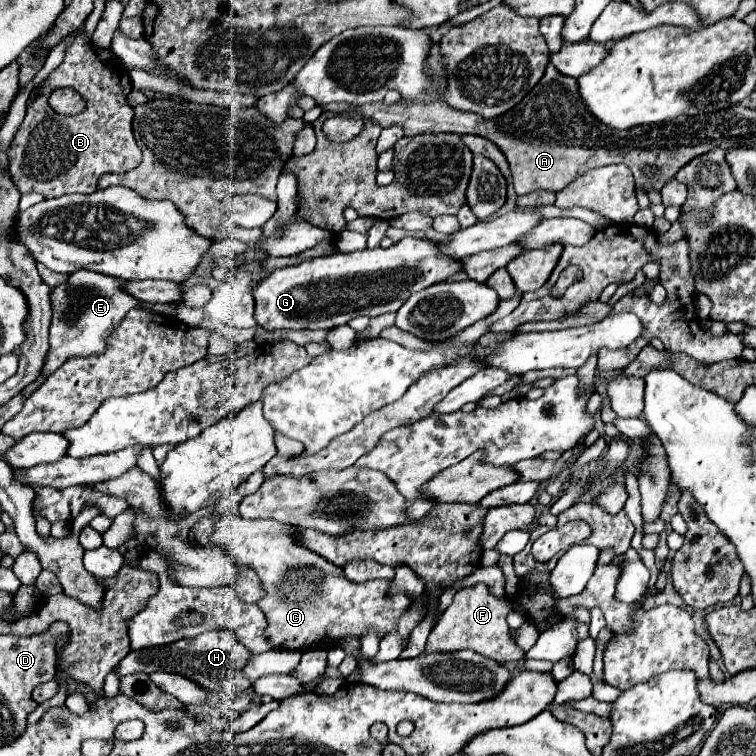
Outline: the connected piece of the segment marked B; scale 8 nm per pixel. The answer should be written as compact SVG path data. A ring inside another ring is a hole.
M83 33L73 41L73 45L67 49L65 61L47 77L45 85L39 91L39 97L29 103L27 115L7 149L9 155L9 171L13 183L17 183L17 189L21 193L41 193L47 197L61 197L65 193L93 193L97 189L97 181L105 173L123 174L135 169L141 163L141 149L135 143L133 137L133 115L135 109L127 103L127 95L131 91L131 79L127 75L125 65L109 51L99 49L83 39ZM57 87L71 87L81 93L81 97L87 101L87 109L75 117L61 117L53 113L53 109L47 103L47 97Z

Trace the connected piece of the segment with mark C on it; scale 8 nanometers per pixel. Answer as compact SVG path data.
M225 515L213 521L209 545L225 547L237 563L245 563L261 579L265 595L257 605L265 613L265 639L273 649L311 651L319 649L319 645L335 647L337 639L345 639L345 635L361 637L369 627L383 637L397 631L399 617L411 607L411 599L407 599L405 593L389 597L393 579L371 579L361 585L349 581L343 575L343 567L321 559L321 555L309 551L299 541L299 527L295 525Z

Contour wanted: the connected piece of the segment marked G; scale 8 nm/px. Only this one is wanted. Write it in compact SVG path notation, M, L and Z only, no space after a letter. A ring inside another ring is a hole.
M405 237L399 243L391 245L389 249L365 249L355 253L335 253L327 257L317 257L311 261L303 261L293 267L277 269L269 277L265 277L253 289L255 295L255 319L257 323L267 329L333 329L339 325L347 325L351 319L359 315L377 317L387 311L397 311L413 293L441 283L453 275L461 273L461 261L449 259L449 255L441 255L441 247L437 241L429 239L413 239Z

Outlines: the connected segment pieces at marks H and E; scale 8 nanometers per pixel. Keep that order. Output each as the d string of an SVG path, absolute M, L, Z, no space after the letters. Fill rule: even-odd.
M221 629L221 631L201 633L193 639L181 639L171 645L163 645L163 647L147 647L141 651L129 651L121 659L121 663L115 667L115 673L121 679L121 677L133 675L133 673L167 671L167 673L185 675L213 693L215 691L233 691L233 689L245 691L251 683L243 677L241 669L245 667L249 657L251 657L251 653L239 643L237 635L229 629Z
M81 269L81 271L73 271L73 275L67 275L65 283L53 287L51 291L53 319L51 319L49 355L45 357L45 367L41 369L39 377L51 375L67 359L101 355L101 351L105 351L105 341L117 329L117 323L121 323L121 319L125 319L125 315L131 309L141 307L141 301L133 299L133 295L129 295L121 287L121 283L125 281Z

